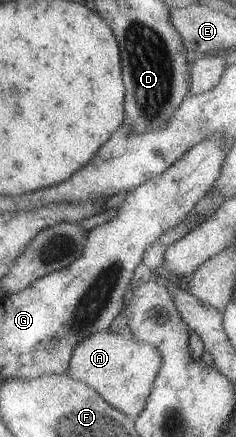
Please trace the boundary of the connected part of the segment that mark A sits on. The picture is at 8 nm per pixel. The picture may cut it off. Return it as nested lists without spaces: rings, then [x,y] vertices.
[[[101,330],[89,334],[74,347],[66,375],[93,388],[116,410],[134,419],[145,405],[160,363],[157,348],[141,343],[130,335],[115,335]]]

